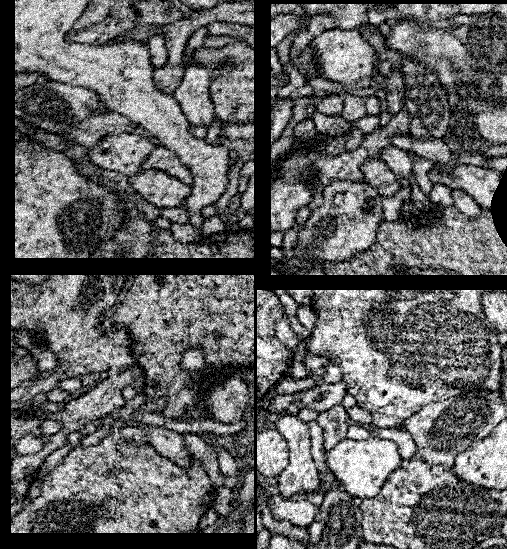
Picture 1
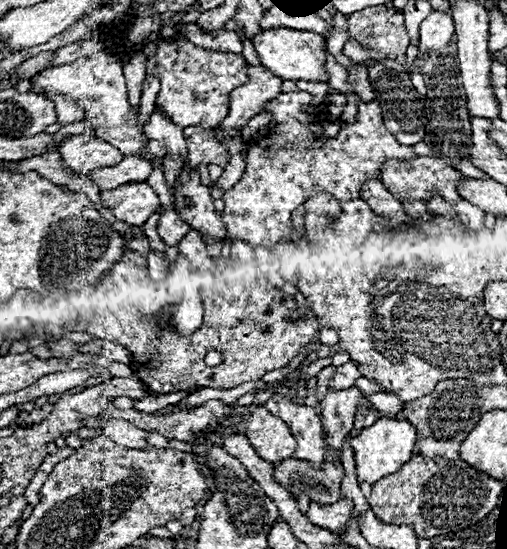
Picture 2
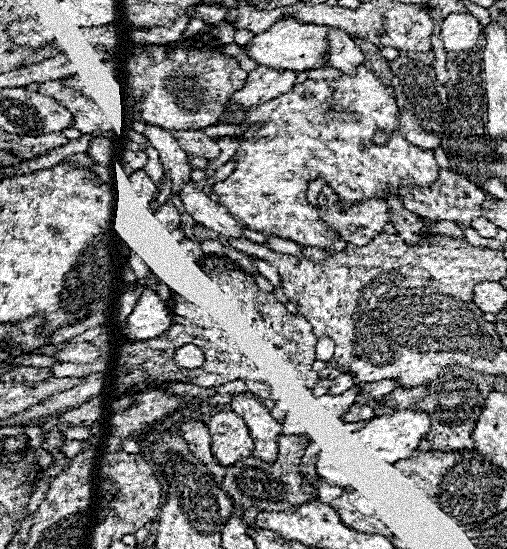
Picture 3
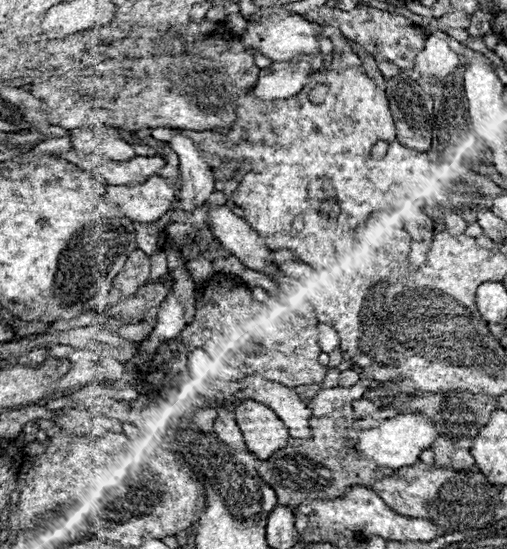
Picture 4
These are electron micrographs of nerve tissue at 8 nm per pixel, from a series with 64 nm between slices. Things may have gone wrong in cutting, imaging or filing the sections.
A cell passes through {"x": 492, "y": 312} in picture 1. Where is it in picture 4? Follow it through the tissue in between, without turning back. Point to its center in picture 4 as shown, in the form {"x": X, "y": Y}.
{"x": 493, "y": 304}

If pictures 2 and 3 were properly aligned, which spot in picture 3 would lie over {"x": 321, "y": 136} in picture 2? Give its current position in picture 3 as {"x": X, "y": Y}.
{"x": 333, "y": 126}

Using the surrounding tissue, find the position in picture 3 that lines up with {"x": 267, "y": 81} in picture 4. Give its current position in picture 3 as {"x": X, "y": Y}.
{"x": 255, "y": 83}

